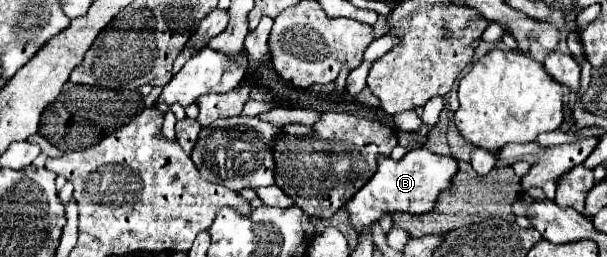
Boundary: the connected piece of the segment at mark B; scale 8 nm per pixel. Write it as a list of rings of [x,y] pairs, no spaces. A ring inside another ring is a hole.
[[[412,149],[402,161],[392,161],[390,157],[378,157],[376,175],[346,203],[348,223],[354,231],[376,225],[384,215],[392,217],[394,213],[424,215],[436,211],[438,193],[450,189],[452,177],[458,173],[458,161],[450,155],[436,155],[428,149]]]

